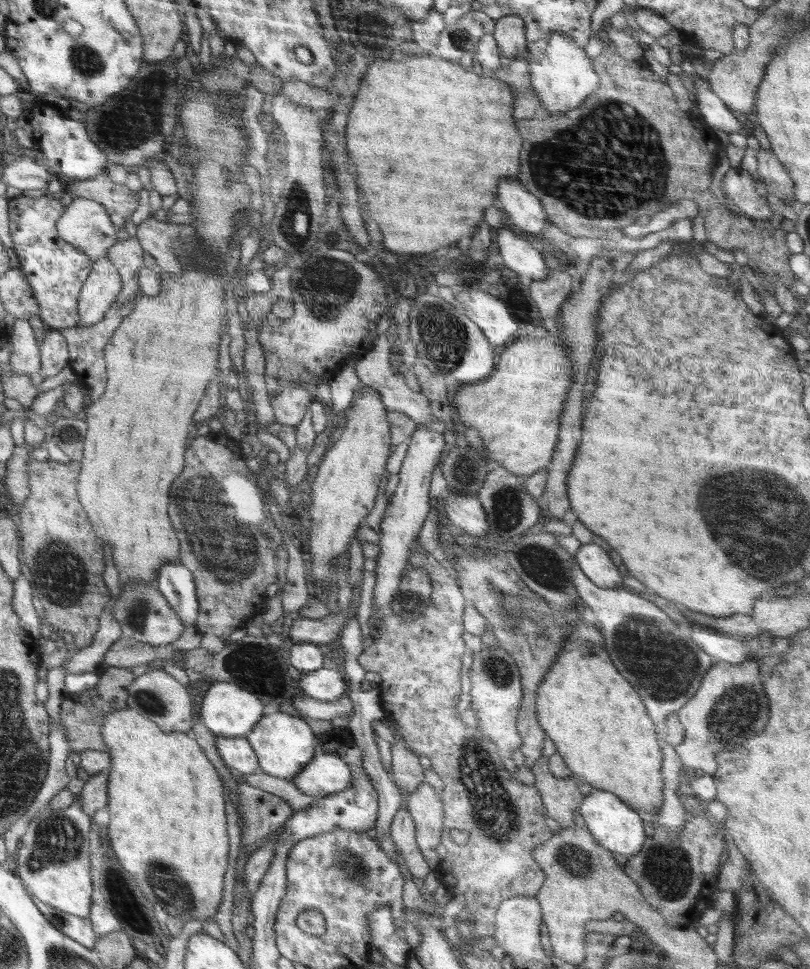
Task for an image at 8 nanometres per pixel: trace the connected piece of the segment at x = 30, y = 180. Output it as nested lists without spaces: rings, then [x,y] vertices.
[[[29,153],[16,158],[14,163],[6,164],[3,169],[3,181],[8,186],[14,186],[20,190],[46,191],[51,179],[44,162],[41,162]]]

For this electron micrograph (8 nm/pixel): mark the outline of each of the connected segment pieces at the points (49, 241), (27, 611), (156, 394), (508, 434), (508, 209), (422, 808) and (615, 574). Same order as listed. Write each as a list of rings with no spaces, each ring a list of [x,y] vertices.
[[[46,194],[37,199],[25,195],[9,199],[9,231],[19,268],[33,290],[39,317],[48,329],[58,331],[77,326],[81,288],[93,269],[93,261],[85,252],[61,239],[56,220],[60,220],[62,212],[64,206],[58,199]]]
[[[20,573],[14,579],[14,609],[18,617],[22,619],[23,628],[30,631],[36,639],[40,638],[39,628],[42,624],[42,617],[39,609],[33,600],[31,583]]]
[[[185,260],[182,264],[182,276],[162,272],[159,293],[156,296],[139,293],[135,298],[136,306],[133,311],[122,319],[122,328],[117,328],[118,336],[114,336],[114,344],[110,344],[110,348],[106,348],[105,364],[110,364],[110,388],[106,388],[106,396],[100,396],[86,407],[87,435],[83,438],[85,440],[83,458],[79,462],[78,500],[81,500],[82,508],[85,508],[86,514],[90,512],[89,519],[94,520],[94,528],[98,528],[98,536],[102,536],[102,540],[108,540],[114,546],[112,558],[118,566],[122,585],[126,581],[156,583],[158,569],[164,562],[180,562],[178,558],[178,538],[176,538],[176,532],[174,532],[174,528],[170,524],[170,518],[168,518],[168,490],[170,490],[168,486],[172,486],[174,478],[184,468],[184,450],[186,450],[188,428],[192,424],[192,414],[196,412],[210,380],[218,372],[218,346],[220,346],[220,340],[223,337],[221,326],[227,324],[226,309],[224,308],[226,290],[221,279],[223,277],[218,277],[218,275],[220,275],[220,272],[212,272],[212,274],[210,272],[196,272],[196,268],[192,266],[192,261]]]
[[[559,334],[520,340],[500,354],[500,364],[488,378],[476,384],[465,384],[454,394],[453,408],[464,426],[478,430],[492,461],[508,468],[512,474],[530,477],[552,460],[558,440],[558,422],[573,376],[572,368],[569,350]]]
[[[502,180],[496,194],[502,202],[502,210],[522,230],[542,232],[544,226],[550,223],[542,203],[533,194],[526,192],[516,180]]]
[[[422,781],[407,798],[407,810],[415,824],[415,839],[425,861],[435,870],[442,861],[436,854],[443,831],[443,802],[430,783]]]
[[[584,544],[577,550],[575,562],[579,569],[600,588],[616,588],[622,578],[608,554],[596,544]]]

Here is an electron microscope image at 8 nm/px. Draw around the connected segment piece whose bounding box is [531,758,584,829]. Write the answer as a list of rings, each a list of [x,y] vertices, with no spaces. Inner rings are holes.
[[[540,758],[531,768],[535,787],[540,793],[545,812],[562,826],[573,827],[574,812],[579,809],[584,796],[580,794],[577,777],[556,778],[549,769],[548,758]]]

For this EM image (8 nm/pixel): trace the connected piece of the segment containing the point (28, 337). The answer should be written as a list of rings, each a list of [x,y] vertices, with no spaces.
[[[16,320],[10,339],[11,355],[7,374],[34,374],[41,367],[39,344],[27,320]]]

